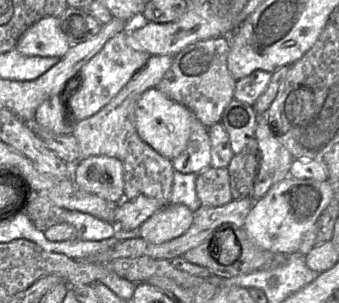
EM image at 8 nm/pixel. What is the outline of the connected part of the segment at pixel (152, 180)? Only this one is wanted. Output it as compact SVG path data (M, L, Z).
M152 55L145 65L137 71L126 85L94 115L72 124L72 135L80 148L80 159L90 156L109 156L119 159L124 169L124 192L126 200L138 196L155 198L169 203L173 166L171 160L165 158L144 142L136 130L135 111L140 96L148 89L156 87L171 66L170 55Z

